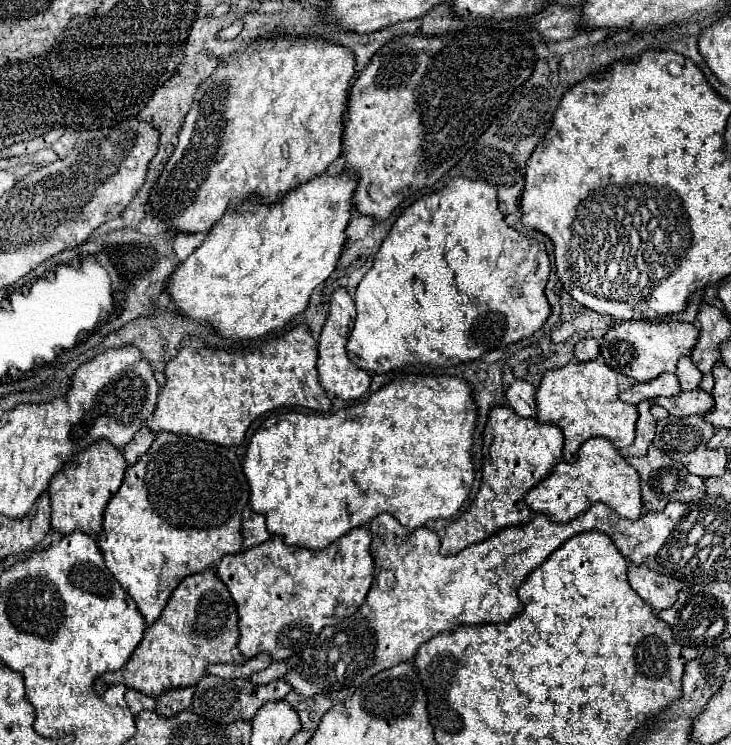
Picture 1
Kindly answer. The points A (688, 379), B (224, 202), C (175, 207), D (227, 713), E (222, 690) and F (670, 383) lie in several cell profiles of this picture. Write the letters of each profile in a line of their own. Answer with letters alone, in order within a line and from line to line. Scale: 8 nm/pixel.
A
B C
D E
F

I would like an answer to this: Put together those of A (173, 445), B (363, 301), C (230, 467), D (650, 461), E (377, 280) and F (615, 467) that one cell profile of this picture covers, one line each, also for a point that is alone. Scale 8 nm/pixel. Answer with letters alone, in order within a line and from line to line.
A C
B E
D
F

